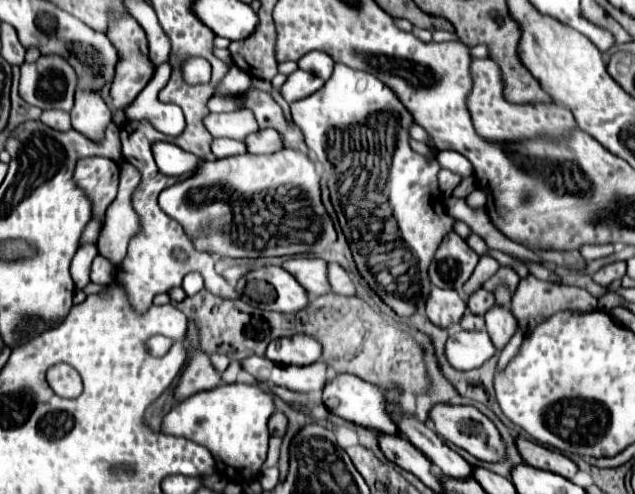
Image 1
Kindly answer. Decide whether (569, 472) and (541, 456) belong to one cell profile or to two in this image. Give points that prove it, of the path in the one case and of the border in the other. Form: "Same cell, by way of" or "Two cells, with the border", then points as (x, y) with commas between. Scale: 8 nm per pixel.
Same cell, by way of (552, 459)

